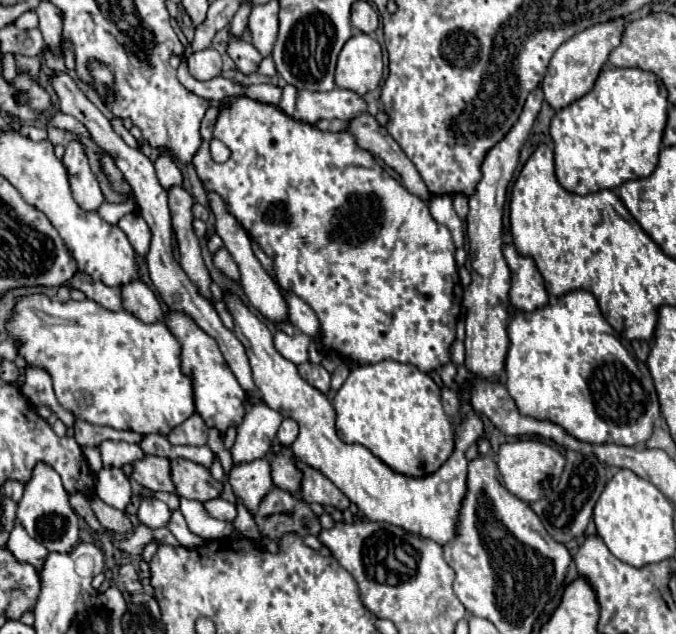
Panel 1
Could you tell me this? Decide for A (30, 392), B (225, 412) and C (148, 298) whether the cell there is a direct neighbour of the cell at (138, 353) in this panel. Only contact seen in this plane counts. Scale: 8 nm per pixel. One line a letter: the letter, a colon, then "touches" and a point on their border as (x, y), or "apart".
A: touches (53, 387)
B: touches (181, 362)
C: touches (139, 318)

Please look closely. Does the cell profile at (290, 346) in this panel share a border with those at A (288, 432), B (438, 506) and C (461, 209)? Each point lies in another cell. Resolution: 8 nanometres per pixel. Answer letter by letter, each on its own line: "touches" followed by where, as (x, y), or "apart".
A: apart
B: touches (282, 354)
C: apart

